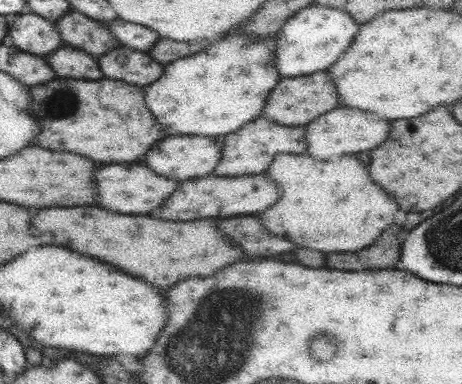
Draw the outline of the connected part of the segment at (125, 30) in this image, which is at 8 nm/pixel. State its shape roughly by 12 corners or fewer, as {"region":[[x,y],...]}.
{"region":[[121,19],[105,22],[121,46],[147,53],[157,33]]}

